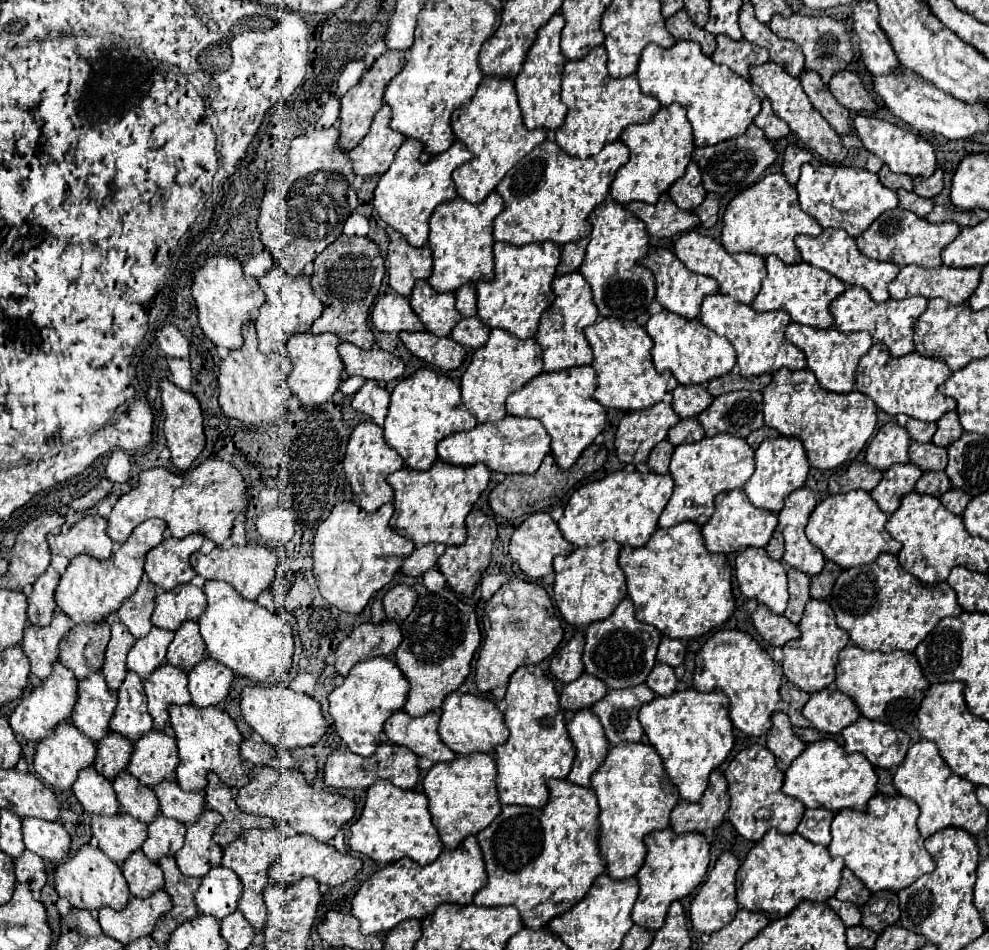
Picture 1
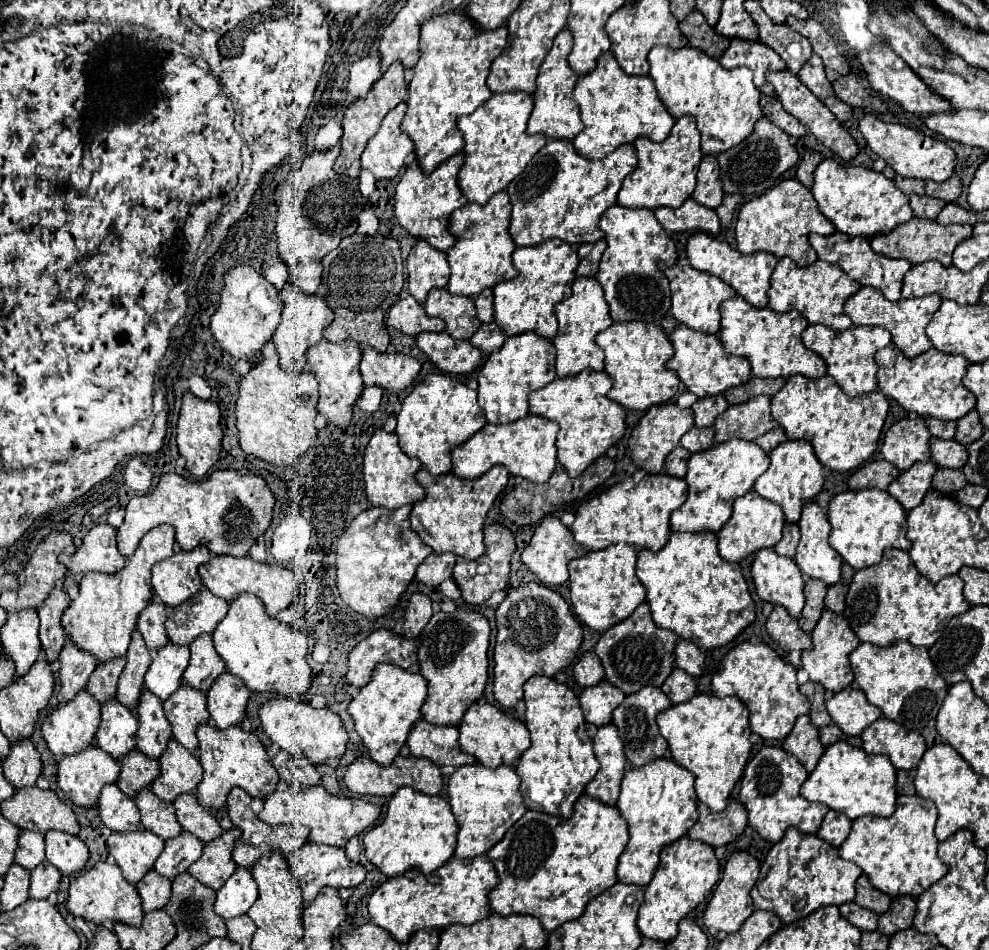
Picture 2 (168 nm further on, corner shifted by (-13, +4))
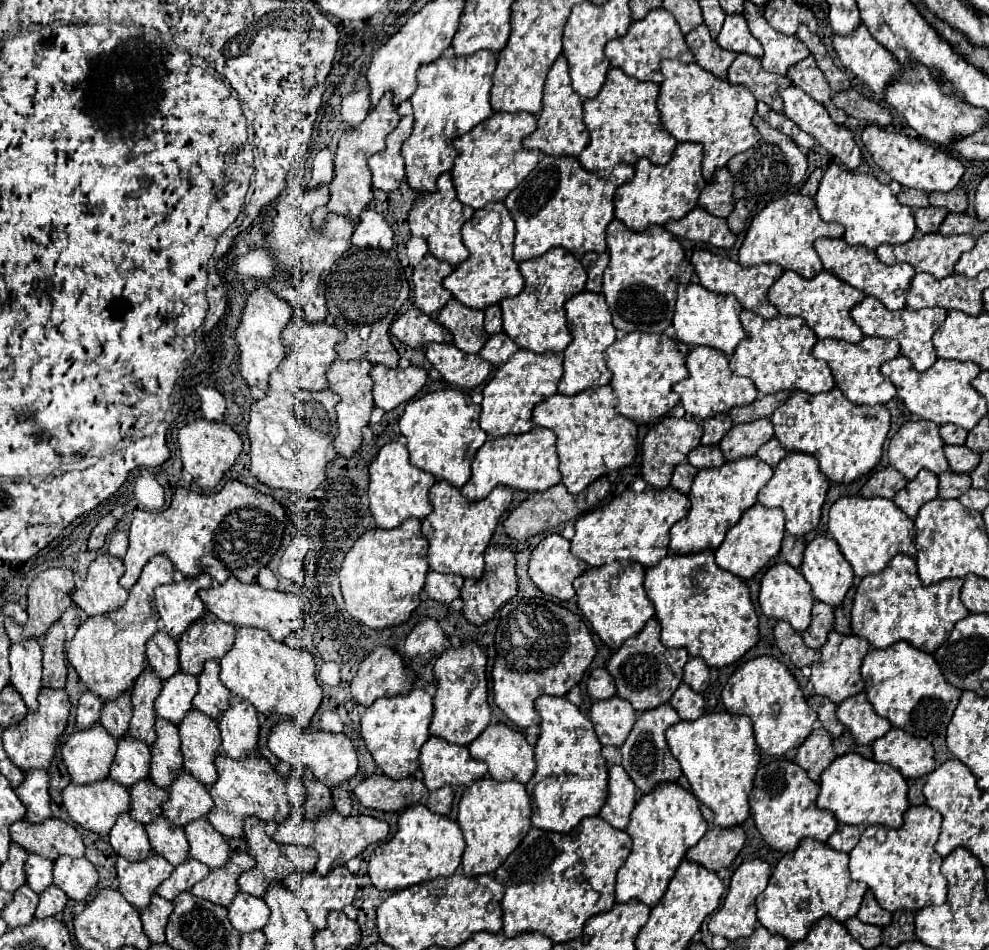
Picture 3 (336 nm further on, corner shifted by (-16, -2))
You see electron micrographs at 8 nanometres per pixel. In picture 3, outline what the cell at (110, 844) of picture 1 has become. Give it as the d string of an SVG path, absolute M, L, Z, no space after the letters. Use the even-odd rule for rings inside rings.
M150 854L144 862L128 862L126 858L118 858L116 870L118 870L120 894L136 910L144 910L148 908L156 888L172 874L174 866L168 860Z

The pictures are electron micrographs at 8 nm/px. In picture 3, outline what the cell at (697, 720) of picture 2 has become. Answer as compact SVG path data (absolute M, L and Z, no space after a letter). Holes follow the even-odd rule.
M714 712L694 722L678 722L666 730L666 742L672 756L680 762L682 774L688 778L698 802L714 812L716 826L738 826L750 816L748 796L754 788L760 748L756 746L752 720L748 716Z

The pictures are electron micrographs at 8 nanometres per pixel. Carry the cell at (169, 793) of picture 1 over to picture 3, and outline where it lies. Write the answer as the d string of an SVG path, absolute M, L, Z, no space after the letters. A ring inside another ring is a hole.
M204 818L190 822L184 832L190 842L190 858L204 862L210 870L226 866L230 858L230 846L226 838L218 834Z

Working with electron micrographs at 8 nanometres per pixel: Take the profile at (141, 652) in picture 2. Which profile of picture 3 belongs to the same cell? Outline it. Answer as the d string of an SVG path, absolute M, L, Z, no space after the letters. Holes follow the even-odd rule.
M146 668L144 674L140 674L140 678L136 680L136 686L132 688L134 716L130 722L130 736L146 742L148 746L152 746L156 740L154 700L158 698L160 690L162 690L162 684L156 678L156 674L152 674L150 668Z

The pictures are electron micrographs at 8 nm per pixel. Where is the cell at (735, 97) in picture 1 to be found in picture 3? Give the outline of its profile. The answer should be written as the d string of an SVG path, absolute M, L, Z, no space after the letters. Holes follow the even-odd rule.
M664 60L660 68L664 74L658 96L662 128L674 136L676 142L698 142L704 146L702 172L704 180L712 182L716 168L724 168L734 154L746 152L760 140L758 130L752 126L756 98L746 86L732 86L694 62L680 64L678 60Z

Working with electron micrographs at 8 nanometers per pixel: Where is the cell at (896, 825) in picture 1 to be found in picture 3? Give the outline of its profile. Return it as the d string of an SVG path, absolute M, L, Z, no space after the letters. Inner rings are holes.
M910 806L904 814L904 826L894 830L886 828L886 840L878 842L878 826L870 826L862 832L860 842L850 852L850 874L856 882L866 882L866 886L876 896L878 904L888 910L912 910L918 912L926 906L936 906L946 902L946 878L940 874L942 858L936 854L934 844L940 834L942 816L930 806Z

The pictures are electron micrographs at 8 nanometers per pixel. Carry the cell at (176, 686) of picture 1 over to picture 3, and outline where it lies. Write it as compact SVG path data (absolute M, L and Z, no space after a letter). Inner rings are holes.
M190 710L178 730L182 738L184 770L192 774L200 784L210 788L218 780L214 760L220 754L222 744L216 722L204 718L204 714L196 714L196 710Z

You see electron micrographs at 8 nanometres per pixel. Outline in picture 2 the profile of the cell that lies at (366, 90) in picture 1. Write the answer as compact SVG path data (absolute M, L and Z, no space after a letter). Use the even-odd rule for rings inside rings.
M393 62L385 72L383 76L371 86L371 90L367 92L365 98L359 98L355 100L353 104L347 106L345 110L345 116L343 116L343 136L341 136L341 152L335 160L335 168L337 172L341 174L347 174L347 176L353 176L357 178L359 176L359 170L361 170L361 164L359 164L359 158L367 146L367 142L373 138L373 134L379 130L379 124L383 120L383 116L393 110L399 102L405 102L407 100L407 82L405 82L405 66L401 62Z

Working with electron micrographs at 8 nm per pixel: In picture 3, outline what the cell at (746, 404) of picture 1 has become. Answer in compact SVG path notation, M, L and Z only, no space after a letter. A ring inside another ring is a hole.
M768 418L734 426L720 442L720 450L728 462L756 456L758 448L774 436L774 426Z

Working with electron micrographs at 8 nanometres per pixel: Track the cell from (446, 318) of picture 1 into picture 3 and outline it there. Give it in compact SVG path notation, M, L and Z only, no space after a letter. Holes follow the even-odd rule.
M452 298L438 314L436 322L446 326L454 334L454 344L468 354L478 354L490 334L484 330L484 312L470 310L456 298Z

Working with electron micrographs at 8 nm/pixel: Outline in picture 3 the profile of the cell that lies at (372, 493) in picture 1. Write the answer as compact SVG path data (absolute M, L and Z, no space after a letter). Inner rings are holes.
M390 442L386 444L378 458L370 466L370 510L378 524L378 528L392 530L398 528L408 518L424 520L432 512L432 504L428 502L428 490L434 486L436 478L428 472L410 464L408 448L404 442Z

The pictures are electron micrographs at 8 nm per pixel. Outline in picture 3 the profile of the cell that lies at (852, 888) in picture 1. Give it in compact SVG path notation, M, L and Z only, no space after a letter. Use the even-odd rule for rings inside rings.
M868 890L862 904L860 904L860 910L856 914L864 924L874 924L874 926L880 926L880 928L886 928L888 922L892 922L892 914L882 910L880 904L876 902L874 894Z

